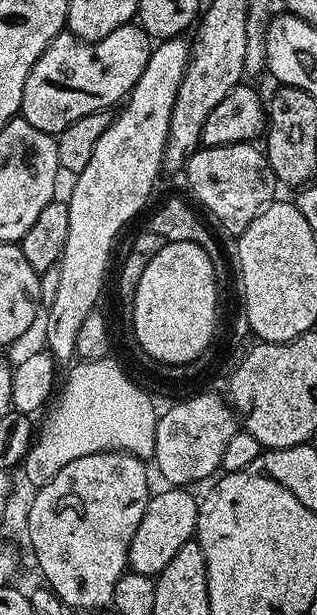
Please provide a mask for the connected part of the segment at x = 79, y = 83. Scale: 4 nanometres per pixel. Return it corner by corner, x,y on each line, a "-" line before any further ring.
135,23
117,27
100,41
82,41
70,31
59,33
33,63
29,79
25,79
19,113
37,131
57,135
77,119
85,119
85,115
110,110
110,105
118,106
141,79
152,48
152,38

